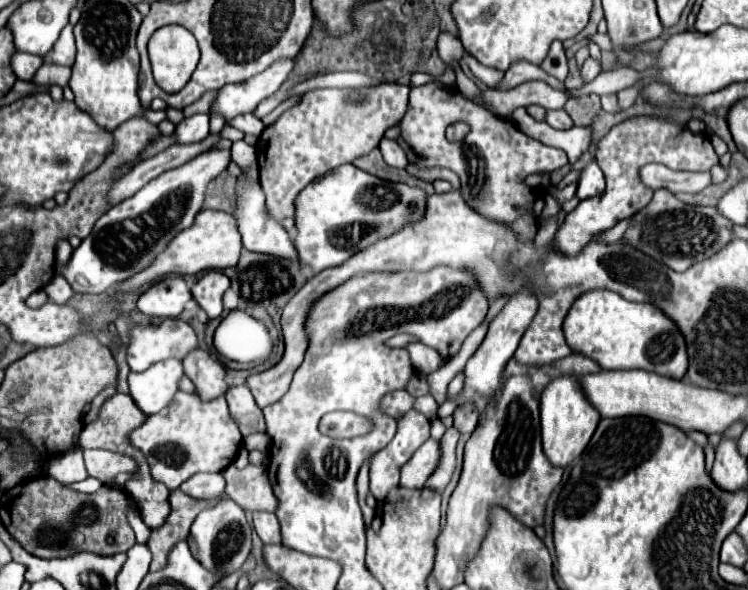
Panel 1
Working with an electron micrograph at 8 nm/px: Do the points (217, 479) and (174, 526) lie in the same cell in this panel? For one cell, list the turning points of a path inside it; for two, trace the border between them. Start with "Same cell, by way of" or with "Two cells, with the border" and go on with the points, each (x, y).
Two cells, with the border (180, 488), (189, 497), (205, 500), (206, 502), (224, 496)

